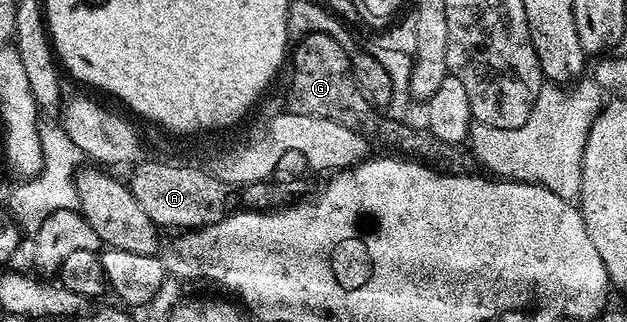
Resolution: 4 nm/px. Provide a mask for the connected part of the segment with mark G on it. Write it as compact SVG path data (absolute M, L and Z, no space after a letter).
M328 33L308 34L295 42L290 53L292 78L288 81L287 112L298 115L314 115L318 119L334 119L342 127L360 133L373 146L385 145L385 150L408 159L419 159L438 173L449 173L455 177L466 177L477 168L471 148L463 144L446 143L438 139L427 127L415 129L408 121L392 122L377 106L373 105L360 89L352 72L348 53Z

